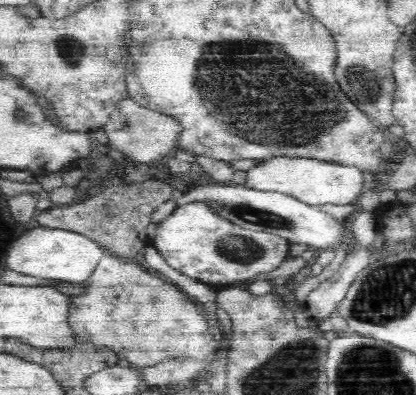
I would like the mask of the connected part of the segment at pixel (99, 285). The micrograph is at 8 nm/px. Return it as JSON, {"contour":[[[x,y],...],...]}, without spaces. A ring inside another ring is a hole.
{"contour":[[[106,252],[88,279],[91,290],[85,295],[75,297],[75,309],[71,311],[70,322],[73,329],[91,336],[97,346],[109,346],[127,358],[131,364],[149,366],[161,362],[167,356],[210,356],[207,352],[207,318],[201,309],[173,284],[163,278],[143,271],[127,256]]]}

